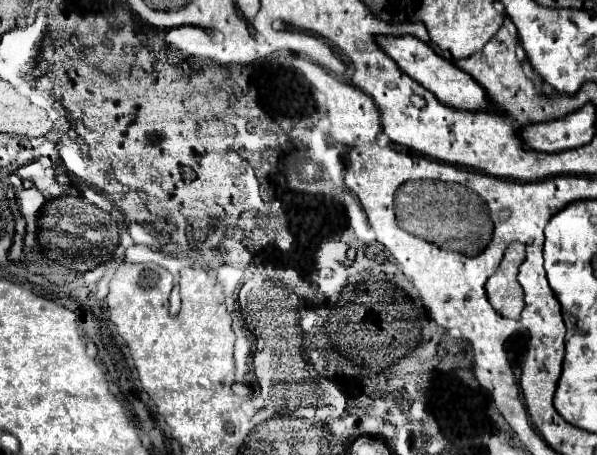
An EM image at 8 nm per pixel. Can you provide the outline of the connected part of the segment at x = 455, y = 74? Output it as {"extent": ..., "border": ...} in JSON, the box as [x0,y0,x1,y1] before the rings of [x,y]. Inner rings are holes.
{"extent":[376,35,488,111],"border":[[[408,35],[406,37],[378,37],[376,41],[398,63],[398,67],[402,67],[404,73],[408,73],[414,81],[418,81],[422,87],[432,91],[438,97],[438,101],[442,101],[444,105],[456,107],[456,109],[468,109],[468,111],[488,107],[484,89],[478,87],[478,83],[470,79],[470,75],[460,71],[454,63],[446,61],[444,57],[436,55],[426,43],[418,41],[416,37],[408,37]]]}

